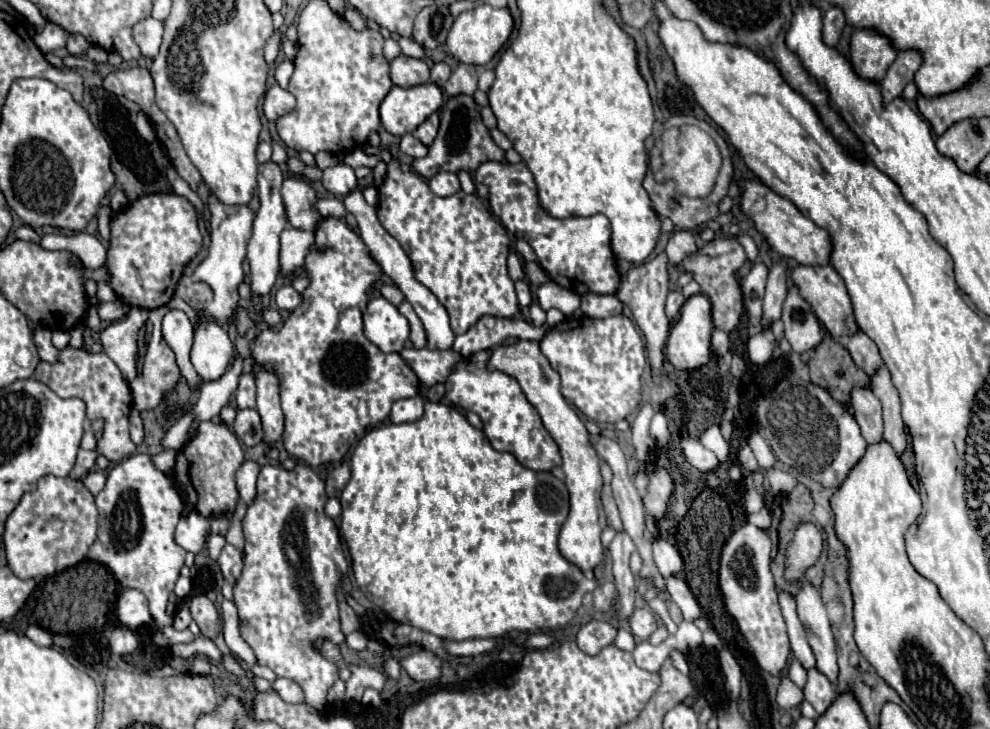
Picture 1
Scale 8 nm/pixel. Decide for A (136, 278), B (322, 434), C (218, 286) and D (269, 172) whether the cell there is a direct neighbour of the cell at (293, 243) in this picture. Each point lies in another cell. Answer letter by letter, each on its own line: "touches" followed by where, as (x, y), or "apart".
A: apart
B: touches (308, 251)
C: apart
D: touches (279, 249)

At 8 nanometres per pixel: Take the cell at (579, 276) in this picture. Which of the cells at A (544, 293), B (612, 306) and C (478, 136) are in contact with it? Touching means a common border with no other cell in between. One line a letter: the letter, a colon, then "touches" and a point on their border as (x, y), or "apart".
A: touches (565, 287)
B: touches (597, 293)
C: touches (489, 160)

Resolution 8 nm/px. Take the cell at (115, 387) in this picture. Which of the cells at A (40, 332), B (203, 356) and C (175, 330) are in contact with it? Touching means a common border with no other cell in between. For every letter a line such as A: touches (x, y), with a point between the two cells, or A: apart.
A: touches (52, 362)
B: apart
C: apart

